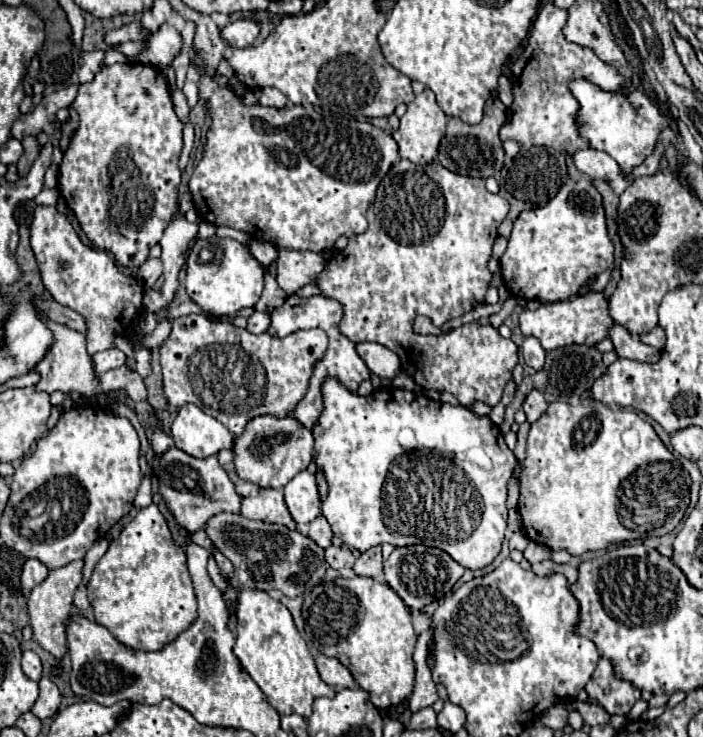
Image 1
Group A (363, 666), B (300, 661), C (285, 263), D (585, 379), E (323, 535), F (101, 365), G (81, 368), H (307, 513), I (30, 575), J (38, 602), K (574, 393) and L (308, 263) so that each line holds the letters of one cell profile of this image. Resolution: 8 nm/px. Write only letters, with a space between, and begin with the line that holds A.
A
B
C L
D K
E
F
G
H
I
J

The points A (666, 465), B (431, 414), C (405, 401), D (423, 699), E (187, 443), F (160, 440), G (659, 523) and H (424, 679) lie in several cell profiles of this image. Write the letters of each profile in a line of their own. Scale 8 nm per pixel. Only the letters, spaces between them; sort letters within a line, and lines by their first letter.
A G
B C
D H
E
F

